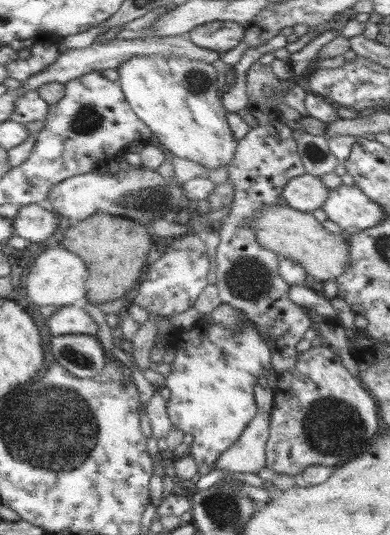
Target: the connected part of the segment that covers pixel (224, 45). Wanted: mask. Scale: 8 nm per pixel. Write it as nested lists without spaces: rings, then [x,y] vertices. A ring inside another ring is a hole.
[[[208,22],[189,32],[188,38],[203,49],[227,52],[243,40],[244,25],[236,22]]]

